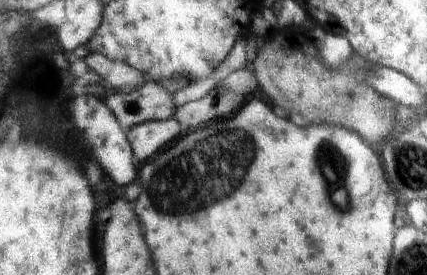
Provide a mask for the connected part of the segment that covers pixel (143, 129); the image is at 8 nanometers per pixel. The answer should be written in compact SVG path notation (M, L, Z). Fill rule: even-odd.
M172 116L170 119L152 121L136 125L125 131L133 155L140 161L150 159L162 147L166 147L182 133L180 123Z

